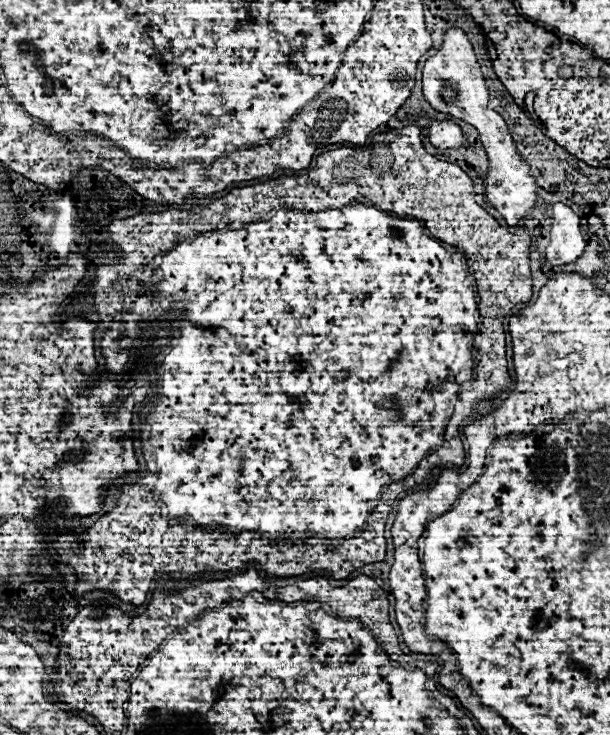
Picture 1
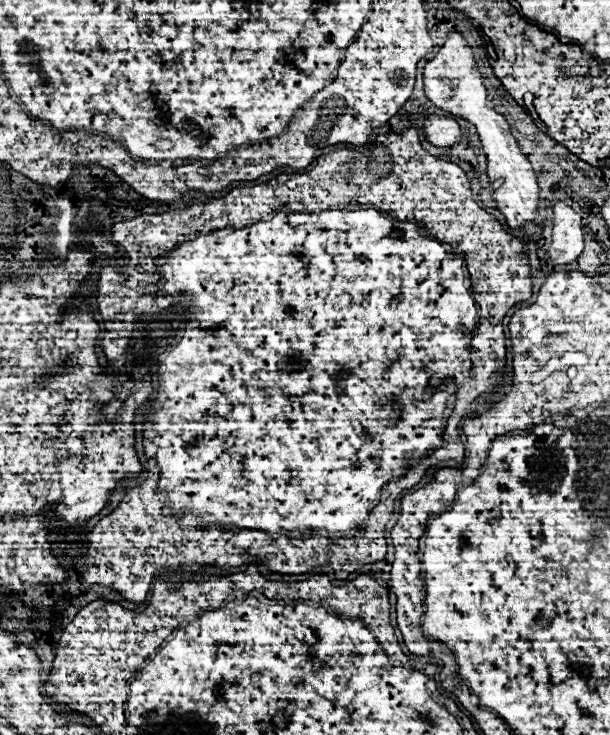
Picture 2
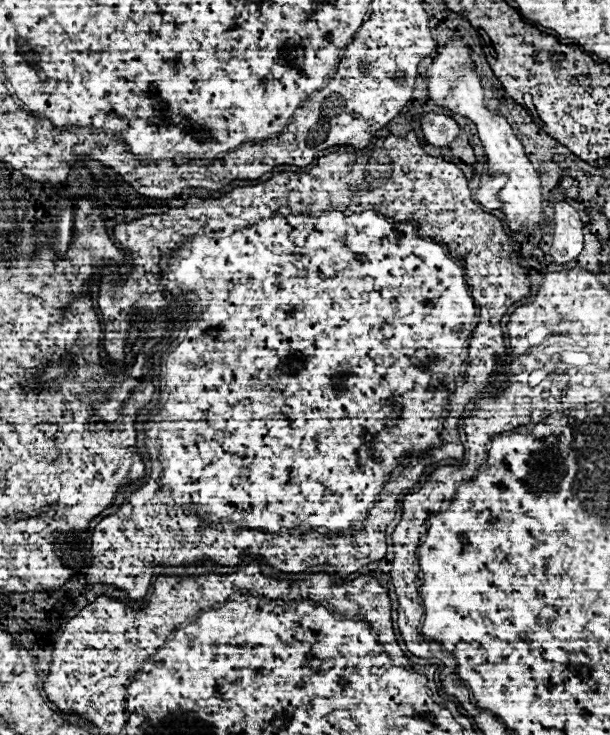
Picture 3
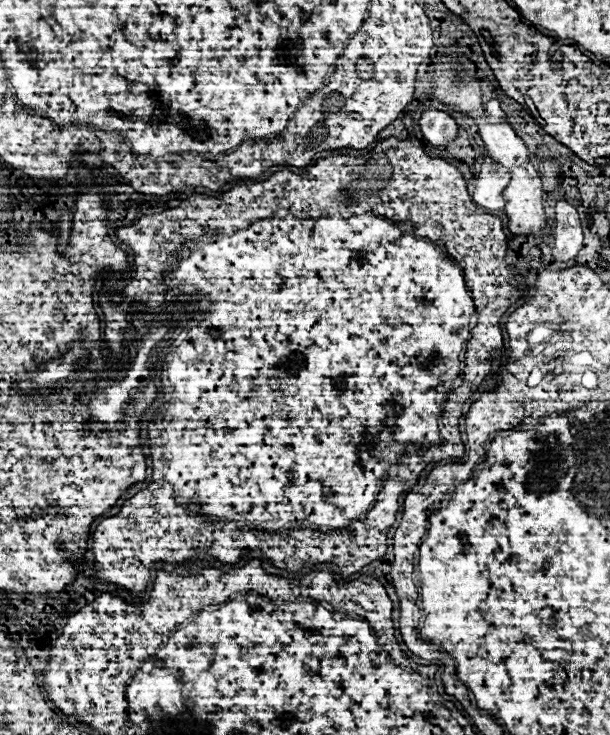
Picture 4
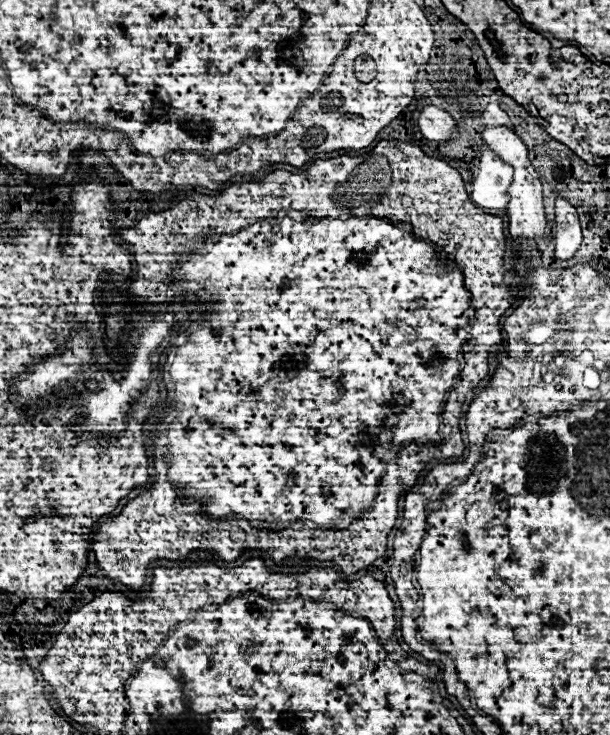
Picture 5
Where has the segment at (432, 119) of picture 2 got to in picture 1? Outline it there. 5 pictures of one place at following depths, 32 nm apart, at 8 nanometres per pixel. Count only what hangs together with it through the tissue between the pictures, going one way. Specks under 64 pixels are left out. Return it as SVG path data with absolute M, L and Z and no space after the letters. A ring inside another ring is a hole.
M430 120L426 134L436 148L458 148L466 142L460 126L454 120Z

